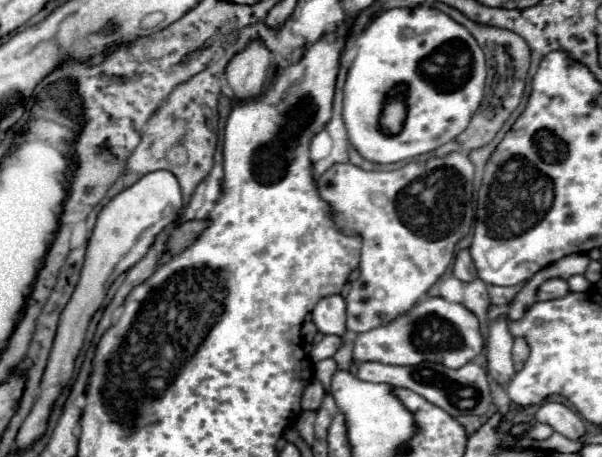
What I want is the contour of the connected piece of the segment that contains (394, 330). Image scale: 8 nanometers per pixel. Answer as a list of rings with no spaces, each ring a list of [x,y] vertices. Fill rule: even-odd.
[[[422,298],[408,312],[398,314],[388,324],[362,332],[354,340],[354,360],[376,360],[390,366],[416,366],[422,362],[438,362],[450,368],[464,366],[474,360],[484,348],[478,318],[462,304],[444,298]]]

